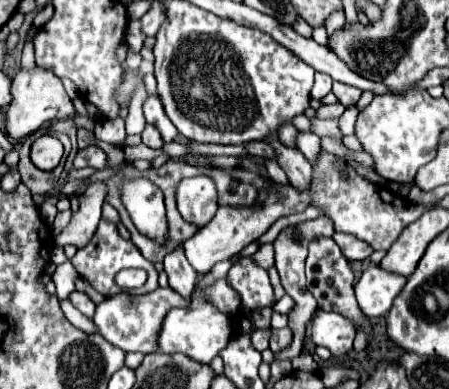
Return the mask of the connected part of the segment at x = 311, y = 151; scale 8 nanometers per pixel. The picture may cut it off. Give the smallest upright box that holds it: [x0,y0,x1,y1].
[295,132,321,164]

